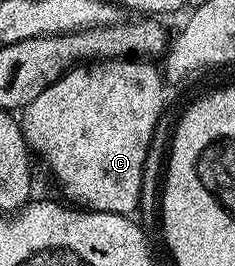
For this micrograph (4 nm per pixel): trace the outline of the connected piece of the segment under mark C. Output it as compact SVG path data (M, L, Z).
M130 57L128 59L86 61L80 65L74 65L65 72L63 77L59 77L59 81L55 81L55 85L43 89L43 93L39 93L39 97L35 97L35 101L31 101L24 107L19 122L21 132L25 135L25 143L34 156L42 155L45 158L45 163L49 166L50 173L57 178L57 183L61 186L62 193L66 195L64 198L70 204L90 211L102 211L103 213L128 216L132 216L134 214L133 210L140 205L141 182L145 179L145 158L149 155L149 146L153 143L153 134L157 131L157 122L160 121L161 114L165 111L165 87L167 88L162 72L158 68L156 71L149 63L152 62L146 61L141 57Z

